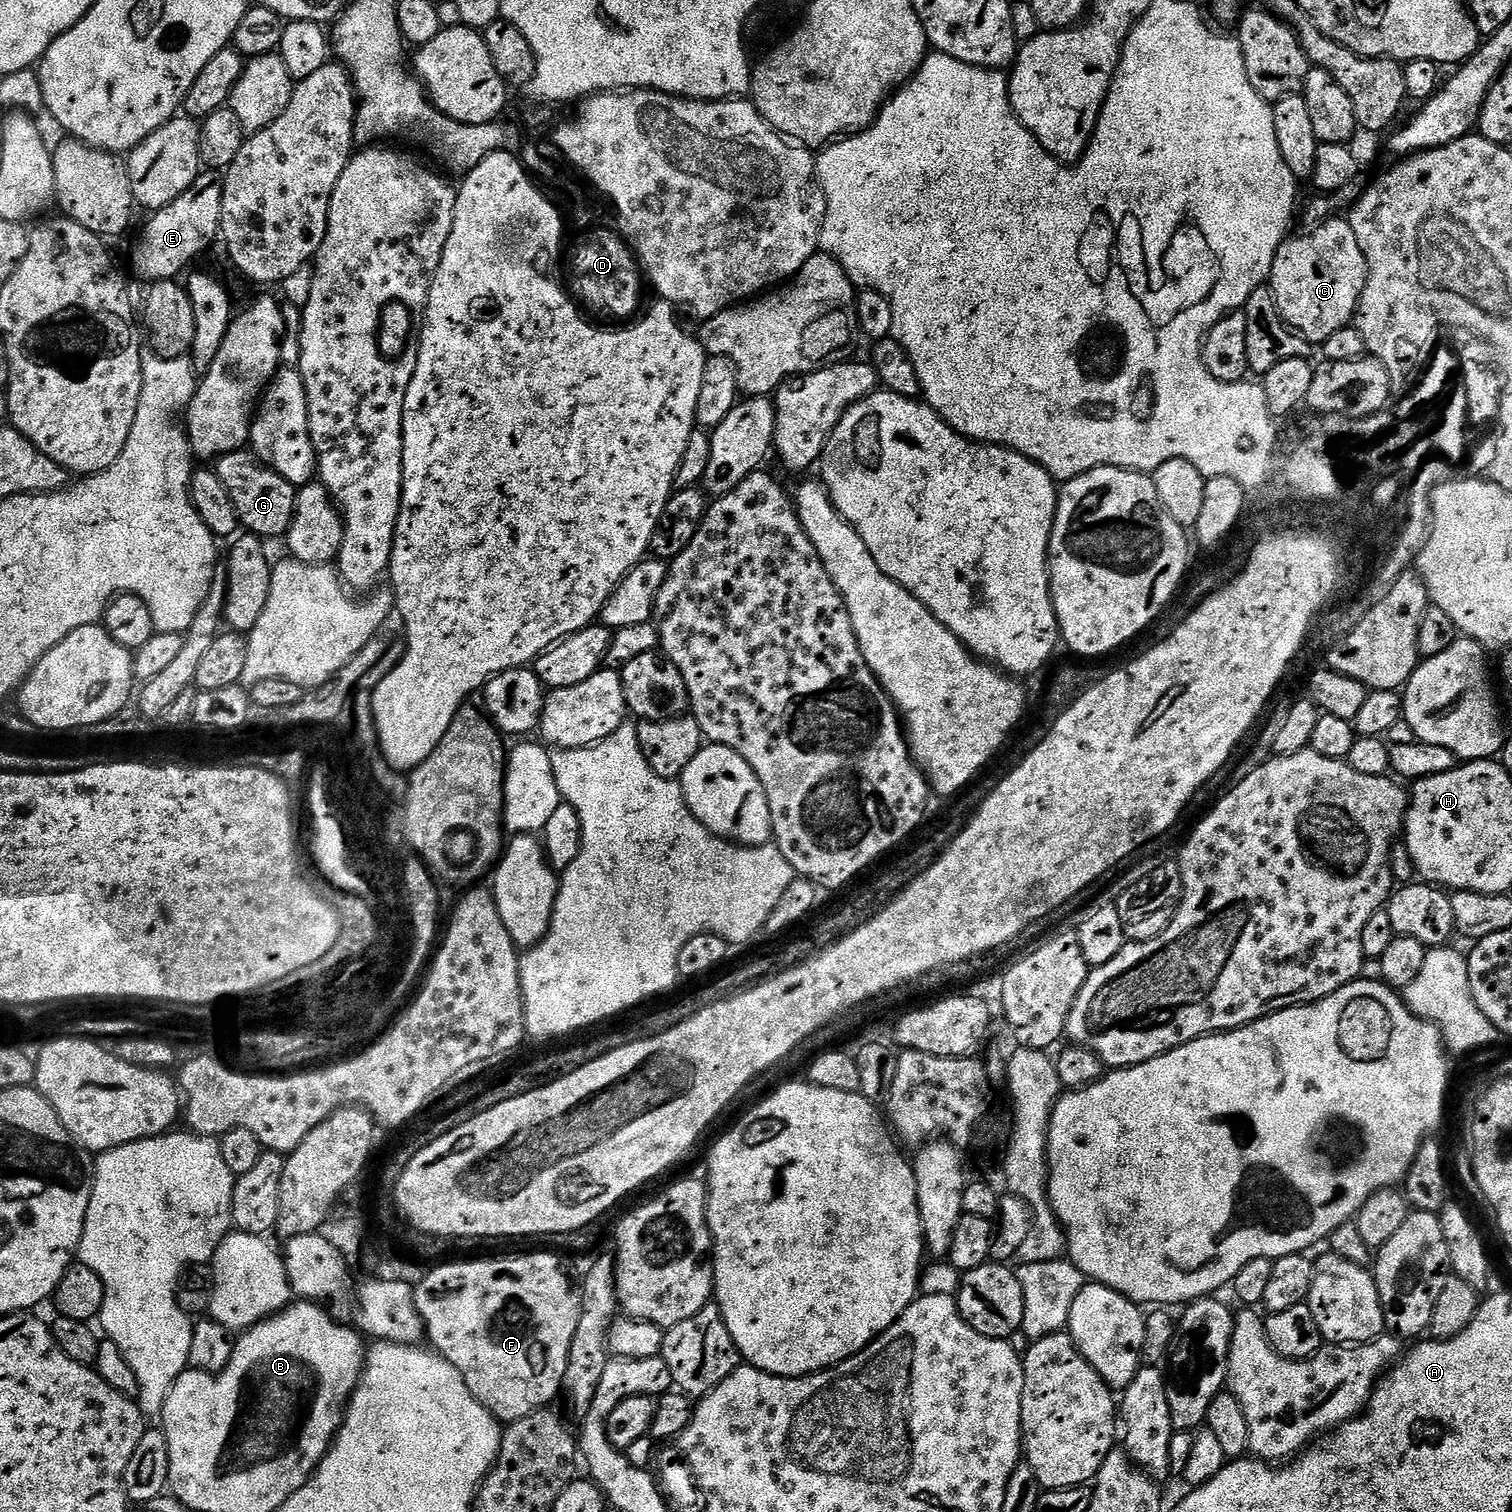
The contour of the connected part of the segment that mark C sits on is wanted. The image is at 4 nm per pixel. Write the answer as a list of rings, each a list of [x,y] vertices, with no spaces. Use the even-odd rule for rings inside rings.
[[[1329,218],[1305,236],[1294,236],[1285,239],[1274,258],[1270,277],[1272,297],[1289,328],[1309,344],[1319,346],[1334,330],[1353,323],[1366,286],[1368,263],[1347,219]]]

